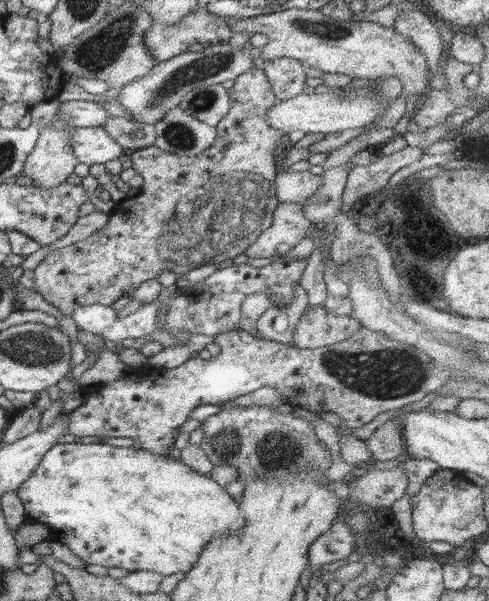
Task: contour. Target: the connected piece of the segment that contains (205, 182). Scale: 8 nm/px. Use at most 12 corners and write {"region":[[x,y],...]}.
{"region":[[253,65],[198,156],[131,149],[143,184],[52,250],[70,317],[162,271],[244,252],[273,221],[285,136]]}

